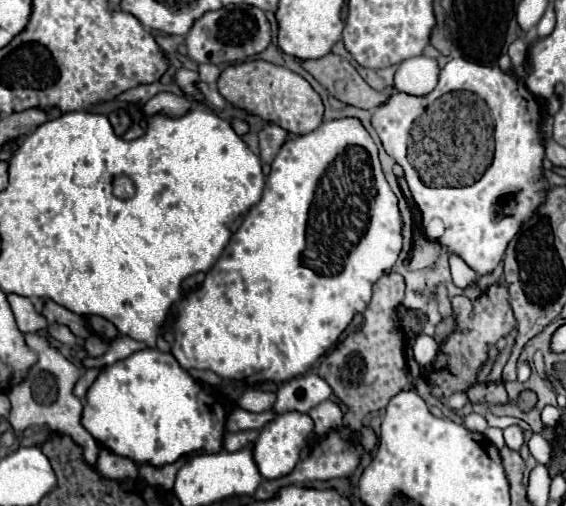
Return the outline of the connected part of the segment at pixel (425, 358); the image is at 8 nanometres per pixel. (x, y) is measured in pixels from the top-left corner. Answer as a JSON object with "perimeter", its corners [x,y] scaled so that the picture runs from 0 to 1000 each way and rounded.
{"perimeter":[[[740,662],[733,670],[733,678],[730,678],[730,709],[737,713],[740,725],[758,729],[765,721],[765,713],[769,713],[772,698],[776,698],[776,682],[769,678],[765,666]]]}

